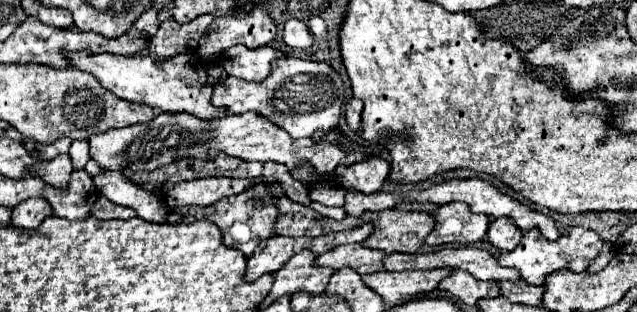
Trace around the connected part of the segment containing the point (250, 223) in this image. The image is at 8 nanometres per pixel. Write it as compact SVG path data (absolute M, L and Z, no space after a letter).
M271 183L267 185L251 185L251 189L245 189L239 195L233 197L223 197L215 205L199 207L199 205L189 205L183 209L175 209L169 215L169 223L193 223L197 219L207 219L215 225L219 225L223 233L223 243L227 247L243 251L247 257L253 255L255 247L263 241L273 237L275 231L275 221L279 219L279 209L275 209L275 197L271 197Z

